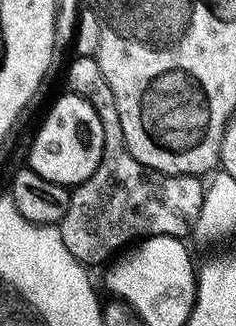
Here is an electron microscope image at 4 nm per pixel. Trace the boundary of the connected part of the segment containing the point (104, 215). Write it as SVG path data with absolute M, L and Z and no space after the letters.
M77 56L74 59L69 66L68 89L87 100L91 108L95 108L99 124L103 124L103 156L99 160L99 168L95 168L95 172L91 172L87 180L72 187L67 216L63 216L59 223L63 244L67 244L67 252L71 252L71 256L75 256L75 260L79 260L82 266L94 268L93 266L99 265L100 262L108 263L118 252L124 251L130 244L143 238L171 236L188 239L188 234L192 235L196 231L199 212L203 212L206 183L195 174L159 174L139 164L139 160L131 156L125 143L123 128L119 124L119 108L115 108L115 92L111 92L111 84L107 84L103 68L97 66L97 59L93 56Z

